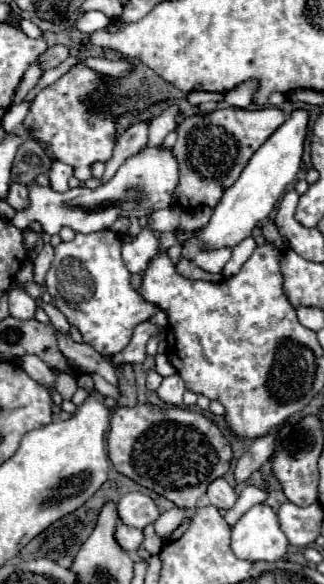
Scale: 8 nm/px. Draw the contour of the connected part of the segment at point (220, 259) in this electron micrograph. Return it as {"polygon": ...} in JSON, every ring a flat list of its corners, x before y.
{"polygon":[[222,249,222,251,210,251,210,255,206,255,206,251,196,251,194,263,210,273,220,273,224,269,224,265,228,263,228,259,232,257,230,249]]}

